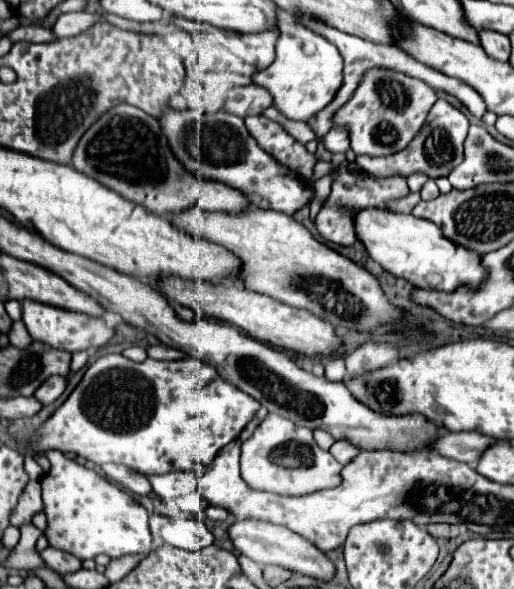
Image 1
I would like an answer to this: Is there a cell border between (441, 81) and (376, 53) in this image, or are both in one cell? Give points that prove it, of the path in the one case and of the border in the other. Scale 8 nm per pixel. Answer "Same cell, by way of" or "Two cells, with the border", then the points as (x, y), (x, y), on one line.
Same cell, by way of (378, 49)

